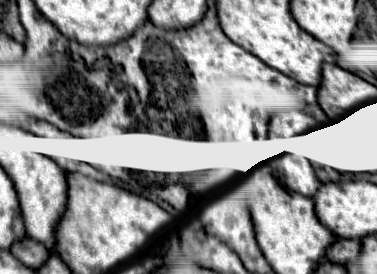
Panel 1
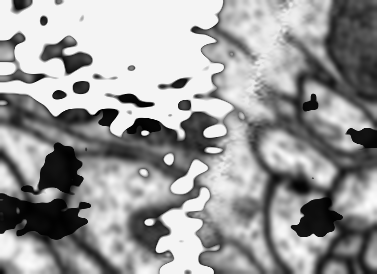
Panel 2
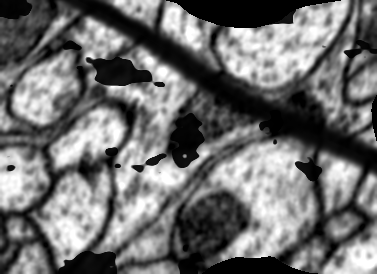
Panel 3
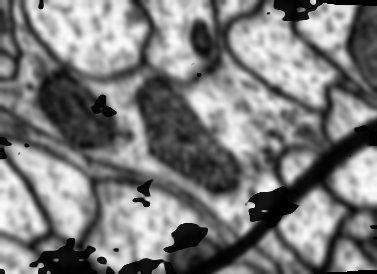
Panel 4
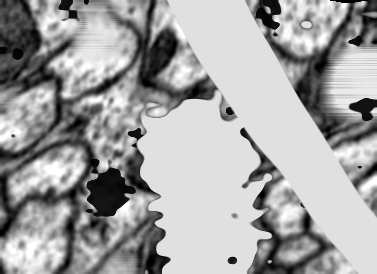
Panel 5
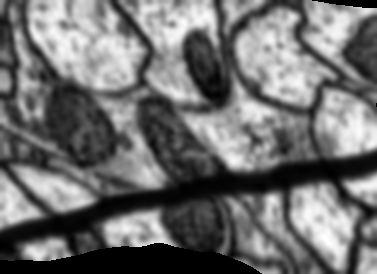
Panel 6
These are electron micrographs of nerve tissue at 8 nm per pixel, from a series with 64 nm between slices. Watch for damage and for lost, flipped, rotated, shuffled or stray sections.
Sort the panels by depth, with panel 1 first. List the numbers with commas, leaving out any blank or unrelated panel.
1, 2, 3, 4, 5, 6

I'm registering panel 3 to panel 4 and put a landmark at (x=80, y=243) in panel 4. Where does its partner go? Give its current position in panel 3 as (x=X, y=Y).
(x=316, y=213)

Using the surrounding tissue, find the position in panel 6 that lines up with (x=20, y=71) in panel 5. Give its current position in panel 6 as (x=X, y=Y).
(x=361, y=79)

